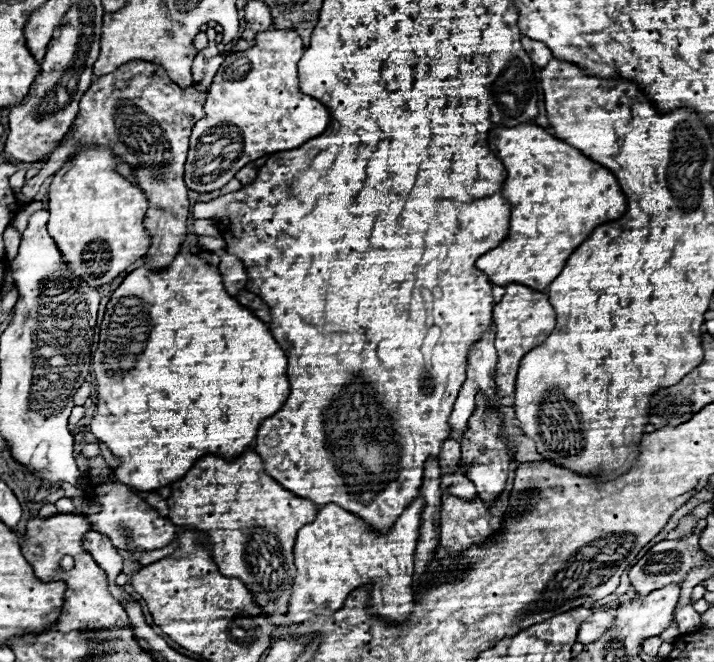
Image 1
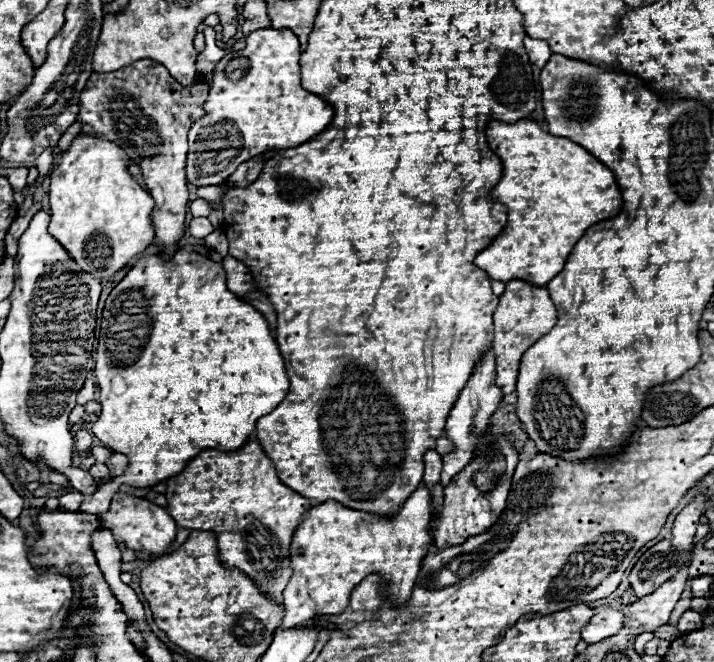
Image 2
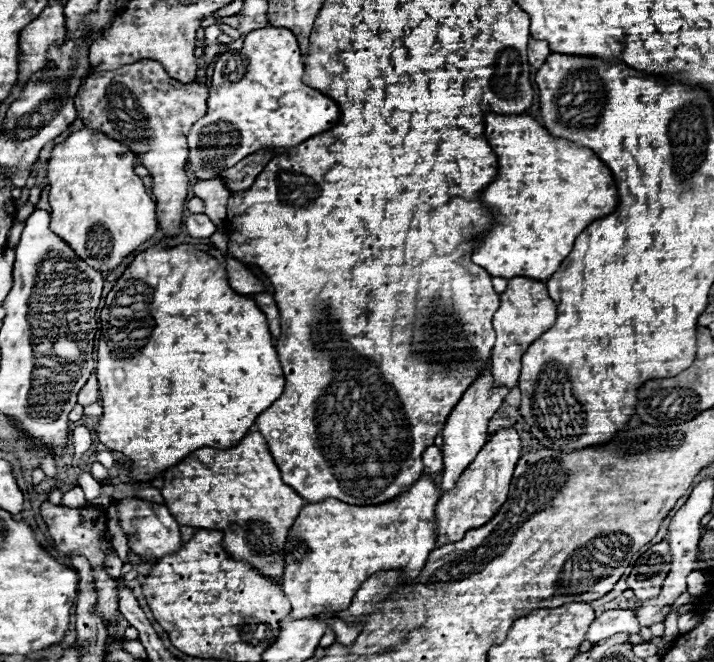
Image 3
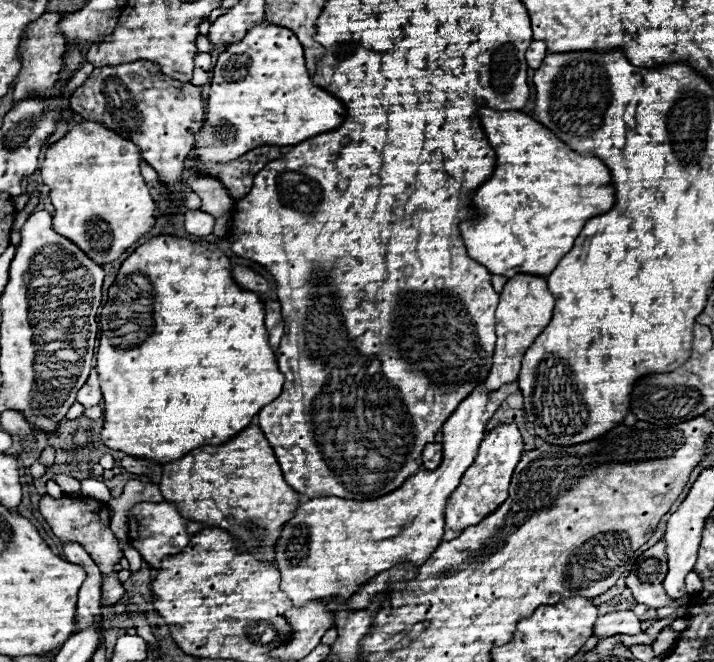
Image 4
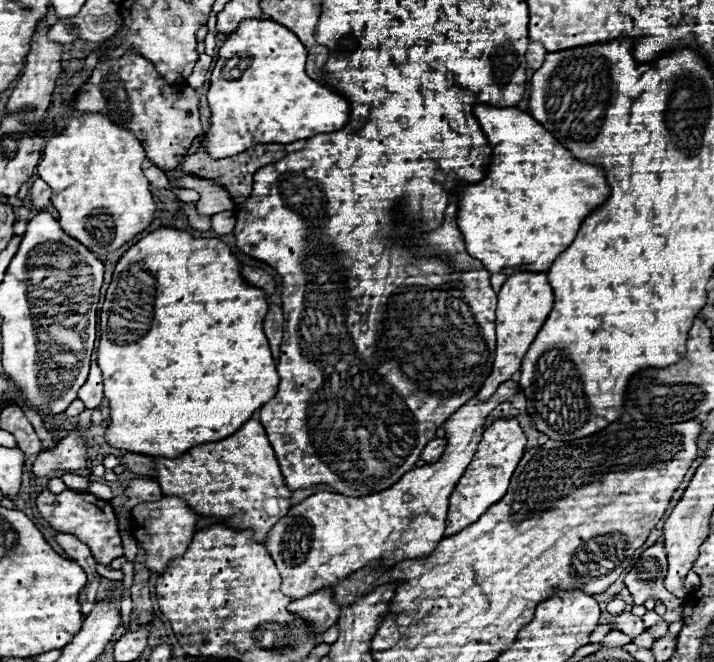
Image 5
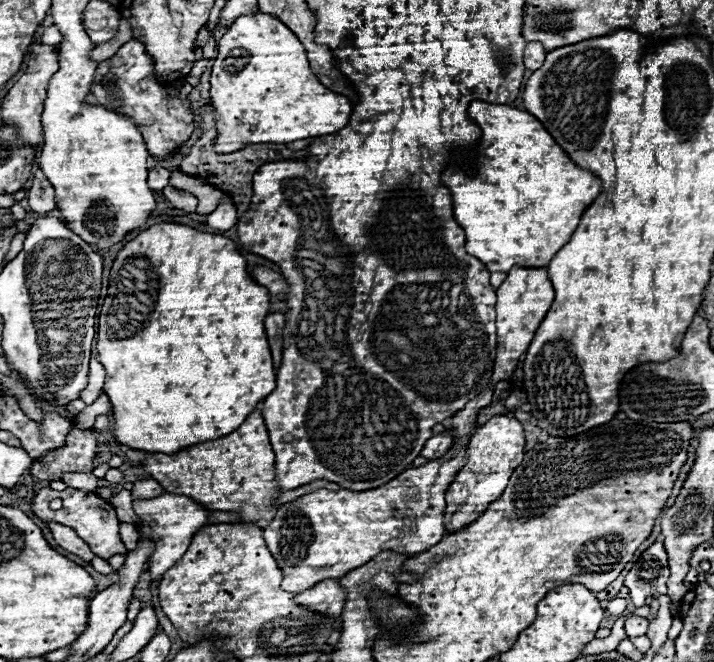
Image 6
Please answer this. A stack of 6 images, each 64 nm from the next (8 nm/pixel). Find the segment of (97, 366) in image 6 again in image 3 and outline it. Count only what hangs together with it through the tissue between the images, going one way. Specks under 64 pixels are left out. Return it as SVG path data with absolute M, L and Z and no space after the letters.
M96 374L90 376L90 380L84 384L84 388L78 392L78 404L80 406L90 406L94 402L98 402L100 392L98 392L98 382L96 382Z

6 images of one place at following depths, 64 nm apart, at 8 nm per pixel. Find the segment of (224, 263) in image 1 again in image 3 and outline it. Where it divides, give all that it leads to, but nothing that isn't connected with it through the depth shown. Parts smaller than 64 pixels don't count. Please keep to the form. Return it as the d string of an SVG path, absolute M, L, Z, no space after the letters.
M228 258L228 280L230 280L230 286L240 292L240 294L258 294L258 292L264 292L266 286L260 278L256 278L252 272L248 272L248 268L234 260L234 258Z

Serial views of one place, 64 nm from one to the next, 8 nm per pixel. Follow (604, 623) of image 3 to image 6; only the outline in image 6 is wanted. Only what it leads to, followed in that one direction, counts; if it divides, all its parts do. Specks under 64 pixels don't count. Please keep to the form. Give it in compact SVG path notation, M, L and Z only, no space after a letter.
M632 616L632 618L628 618L626 620L626 634L630 636L630 638L636 638L636 636L644 636L646 632L648 632L648 626L650 626L650 622L646 620L646 618L640 618L640 616Z

